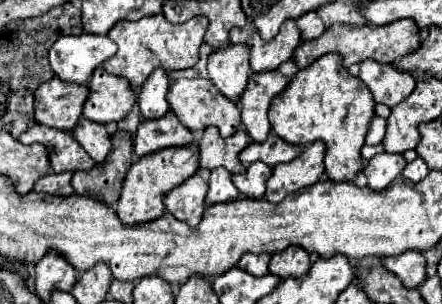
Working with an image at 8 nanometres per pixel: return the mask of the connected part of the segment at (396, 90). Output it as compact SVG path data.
M364 60L360 64L358 78L370 88L376 102L390 108L410 96L416 86L416 80L408 72L394 70L392 66L378 64L374 60Z

